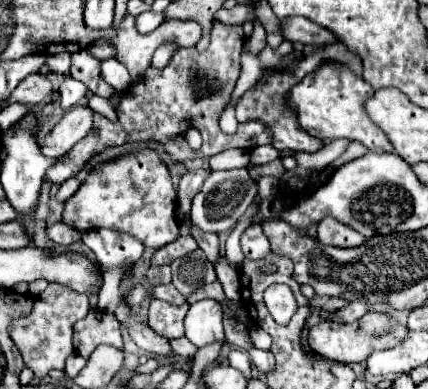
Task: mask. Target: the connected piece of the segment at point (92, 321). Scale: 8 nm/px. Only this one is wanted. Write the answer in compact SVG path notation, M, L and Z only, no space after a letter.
M90 309L87 316L74 326L73 346L83 358L89 358L99 344L123 348L120 323L114 314Z

